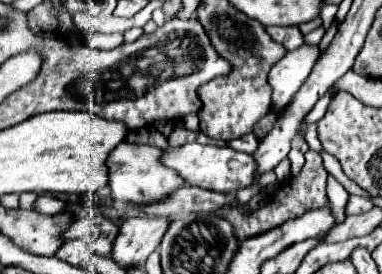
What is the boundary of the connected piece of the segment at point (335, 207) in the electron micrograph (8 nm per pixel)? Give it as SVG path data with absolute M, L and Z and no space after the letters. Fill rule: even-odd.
M330 175L328 177L328 199L330 199L330 213L336 217L336 225L344 221L344 207L348 201L348 191Z

